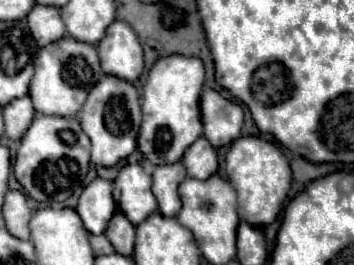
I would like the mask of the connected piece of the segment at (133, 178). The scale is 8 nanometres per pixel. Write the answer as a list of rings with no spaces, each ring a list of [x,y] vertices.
[[[124,165],[114,181],[114,201],[132,225],[138,225],[156,211],[156,199],[150,185],[152,177],[142,165]]]

